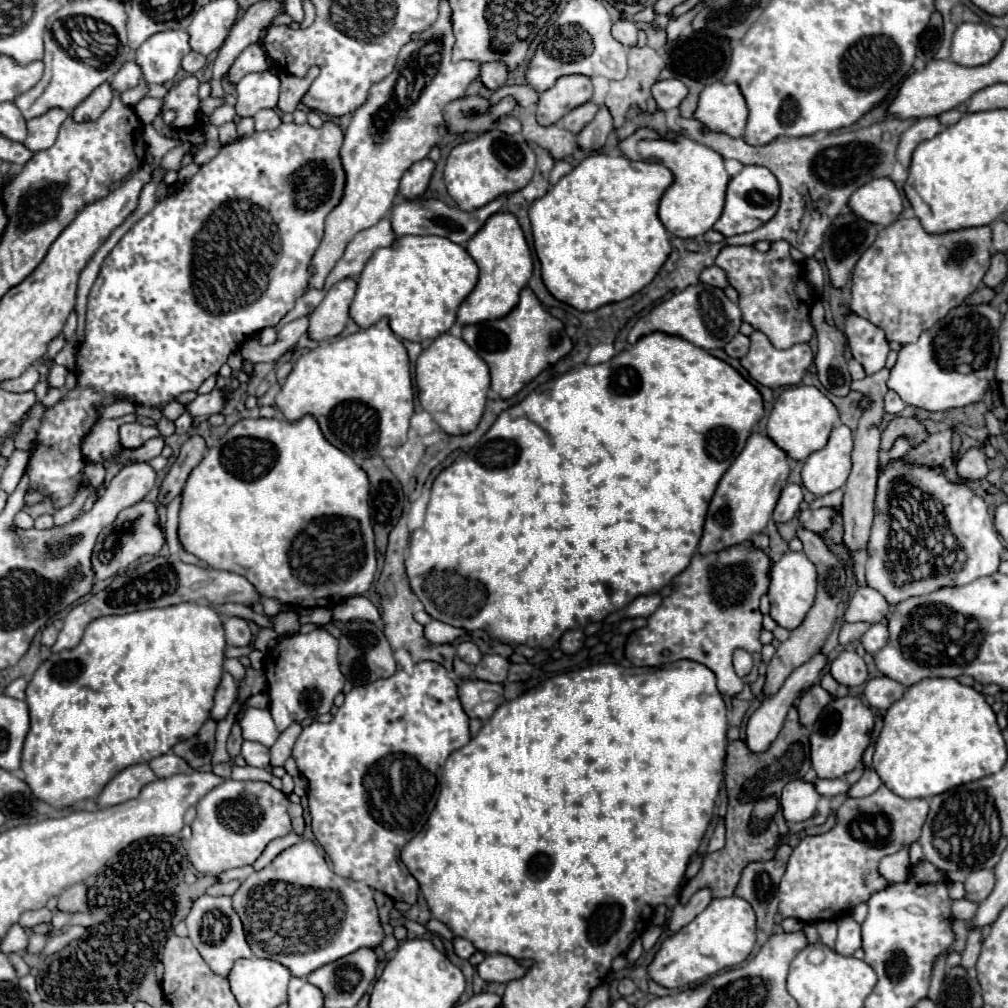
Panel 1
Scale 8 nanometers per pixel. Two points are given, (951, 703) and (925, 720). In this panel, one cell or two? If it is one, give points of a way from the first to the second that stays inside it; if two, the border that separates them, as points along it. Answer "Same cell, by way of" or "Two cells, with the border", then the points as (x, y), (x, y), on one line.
Same cell, by way of (939, 723), (925, 722)

